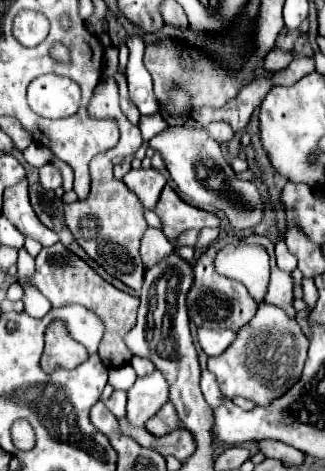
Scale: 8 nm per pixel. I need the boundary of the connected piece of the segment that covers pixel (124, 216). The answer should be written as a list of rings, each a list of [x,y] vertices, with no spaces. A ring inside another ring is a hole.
[[[103,77],[95,89],[95,95],[89,105],[89,113],[97,117],[115,117],[119,121],[121,129],[121,139],[119,143],[105,153],[99,153],[91,161],[91,193],[87,199],[65,205],[65,223],[71,229],[73,237],[77,243],[99,263],[107,273],[123,281],[127,287],[139,291],[143,285],[143,259],[139,253],[139,241],[141,235],[147,229],[147,223],[143,219],[143,205],[139,203],[137,195],[125,187],[123,181],[117,181],[113,177],[113,163],[111,159],[121,155],[121,153],[135,153],[143,139],[139,127],[131,125],[125,115],[119,109],[119,93],[117,93],[117,83],[113,77]]]

